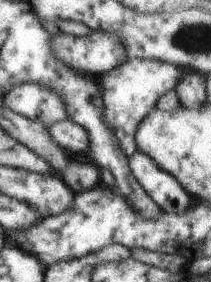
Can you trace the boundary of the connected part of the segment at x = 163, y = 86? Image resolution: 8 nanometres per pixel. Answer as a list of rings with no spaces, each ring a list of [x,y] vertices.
[[[136,57],[134,59],[128,58],[111,72],[96,77],[96,83],[100,85],[100,95],[104,97],[106,123],[118,135],[118,143],[126,155],[132,155],[132,151],[136,151],[134,133],[136,133],[140,121],[155,108],[160,96],[175,89],[187,72],[188,69],[176,67],[172,63]]]

